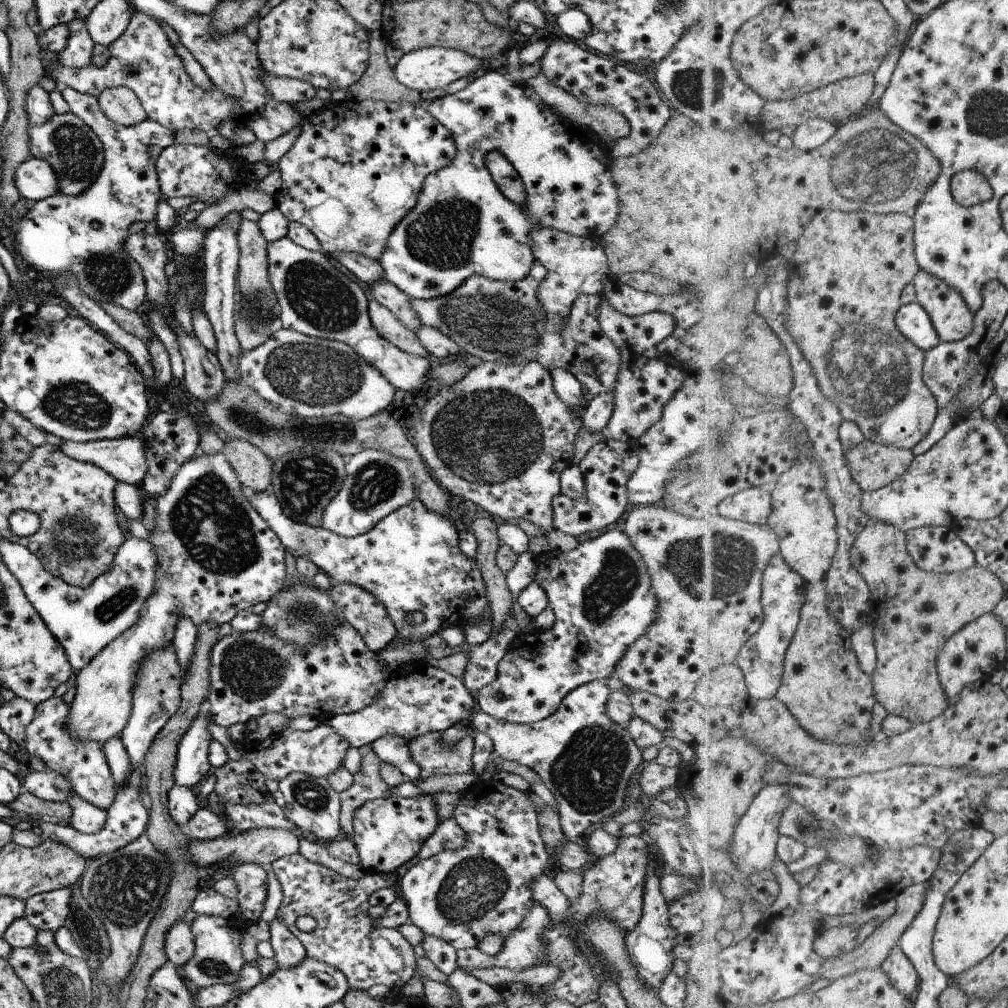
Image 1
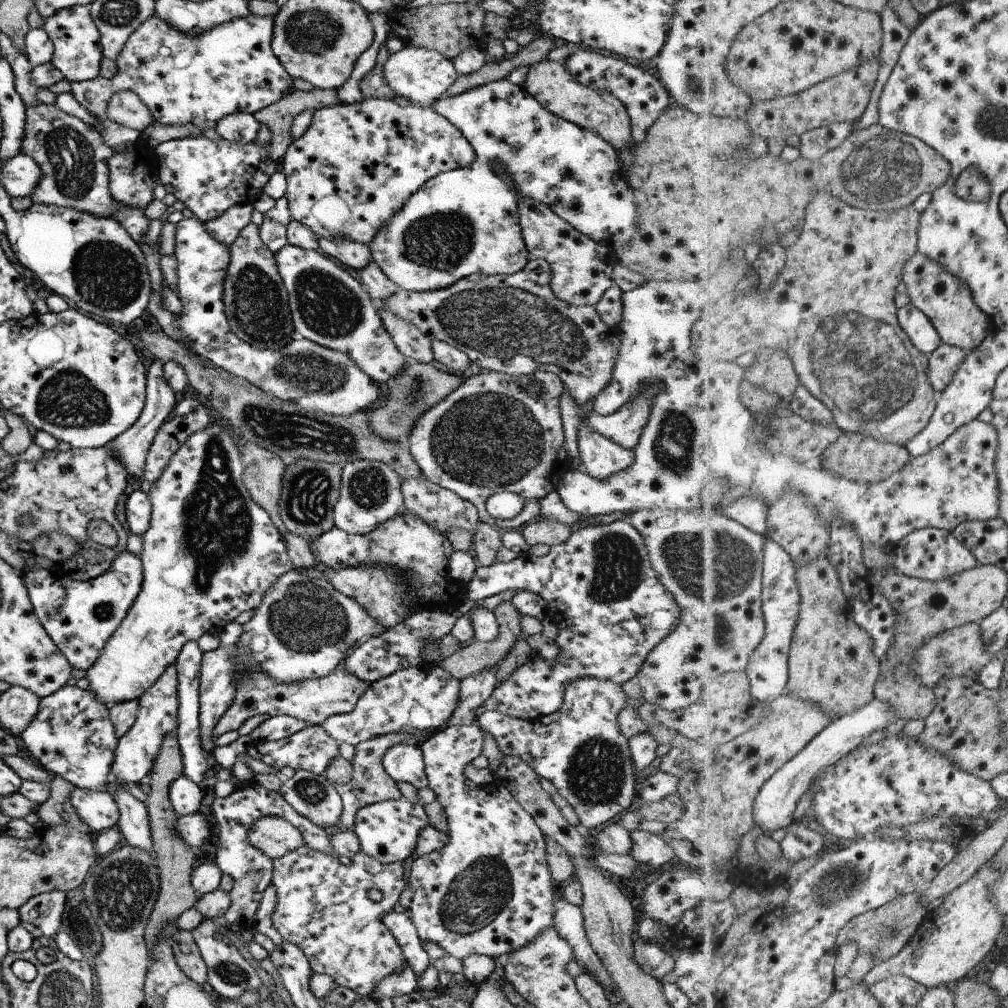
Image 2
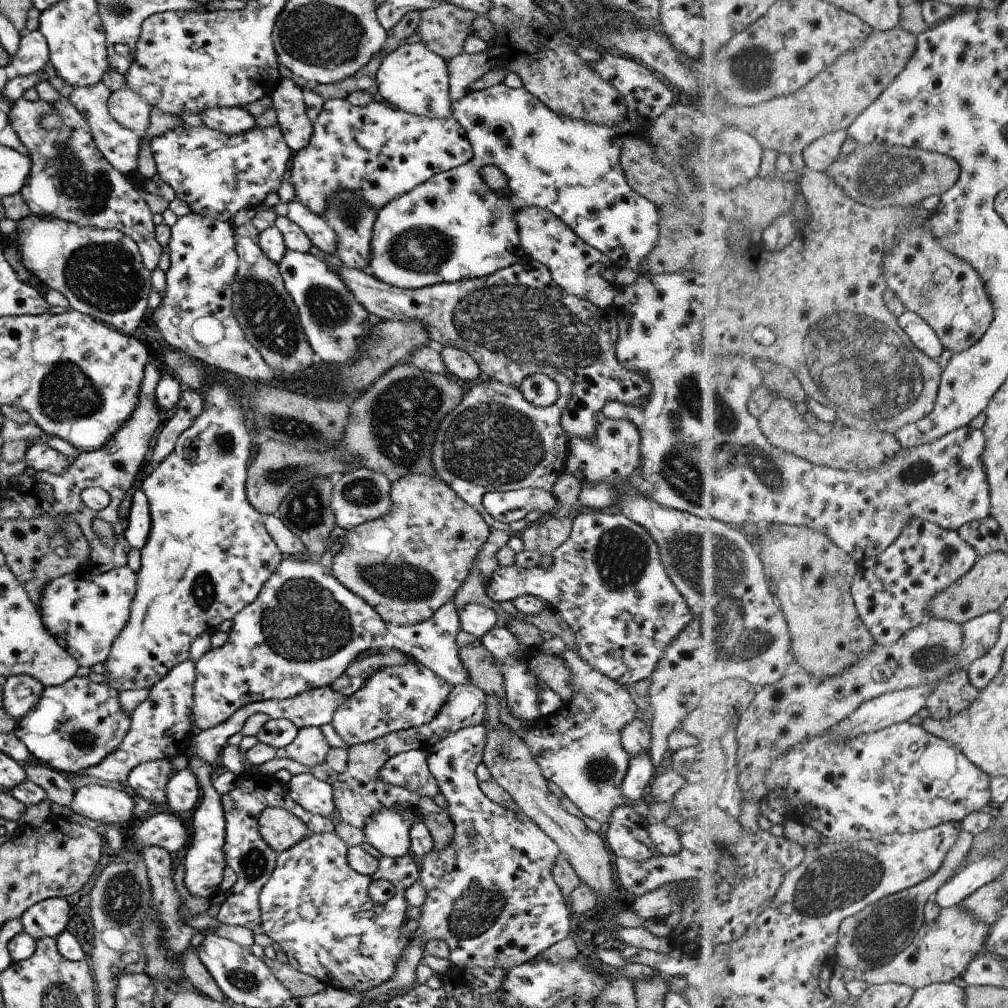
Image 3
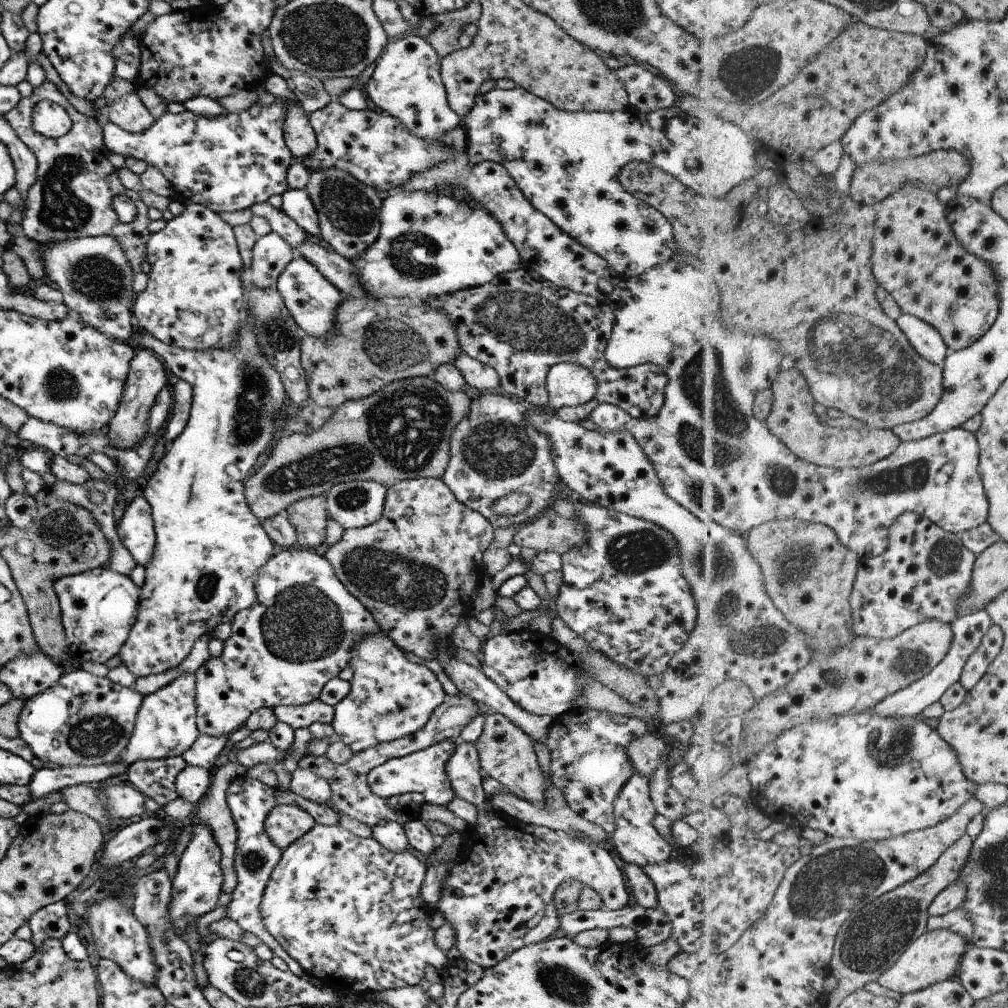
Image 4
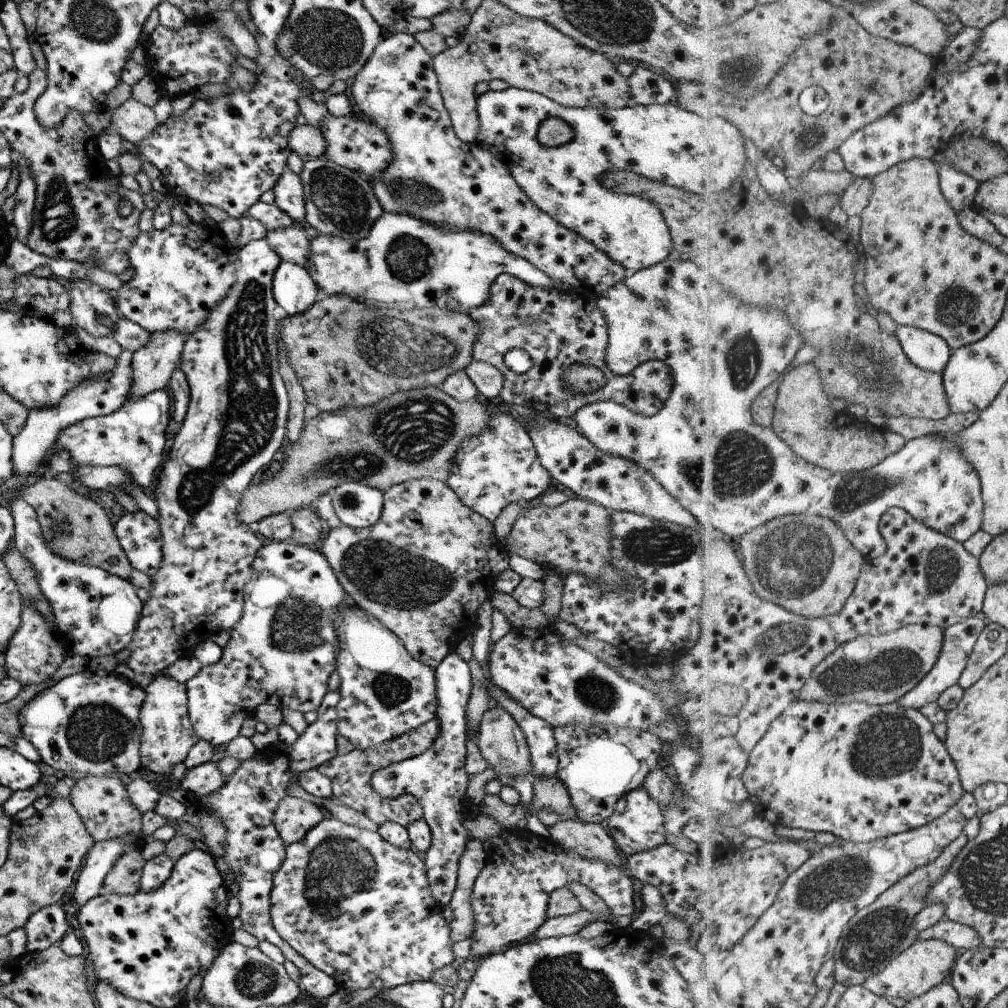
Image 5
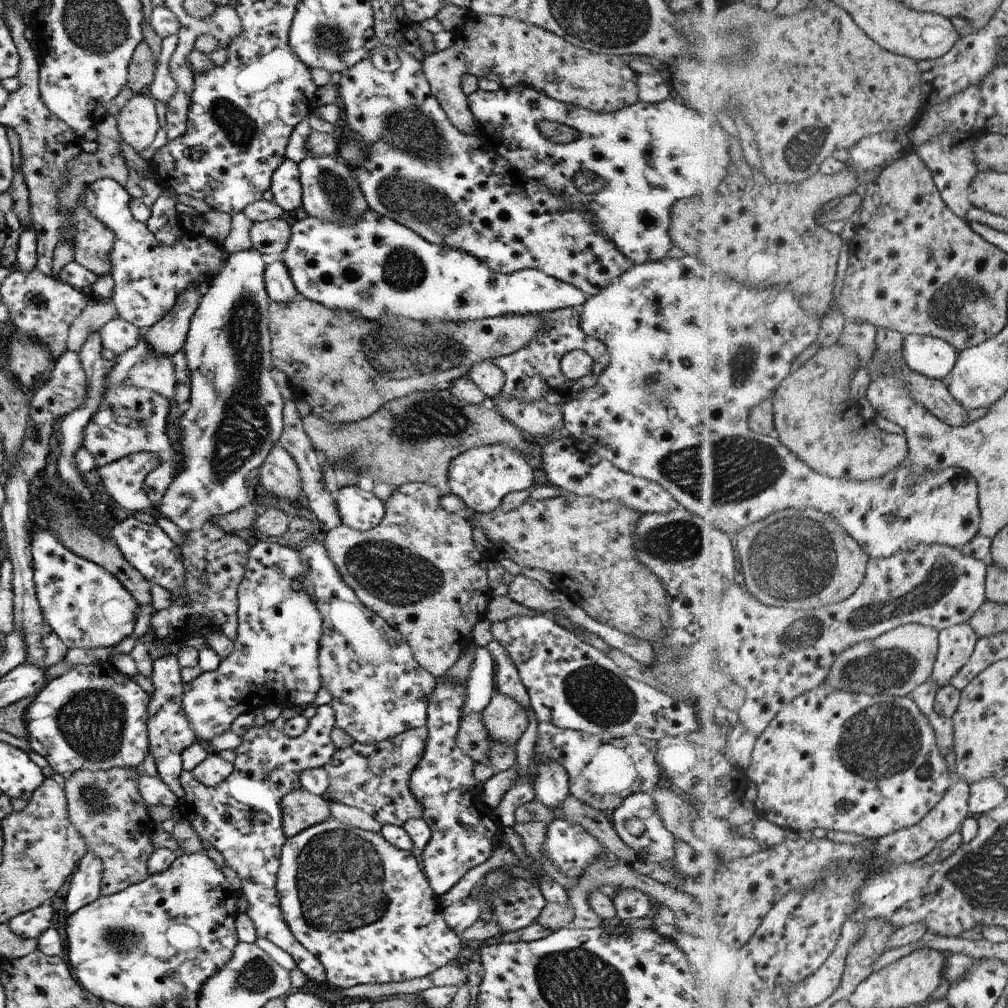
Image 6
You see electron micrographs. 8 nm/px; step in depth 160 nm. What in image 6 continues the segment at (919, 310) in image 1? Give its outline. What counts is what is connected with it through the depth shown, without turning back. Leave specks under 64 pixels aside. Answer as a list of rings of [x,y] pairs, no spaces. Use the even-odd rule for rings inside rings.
[[[906,335],[904,360],[918,373],[931,379],[949,376],[955,368],[959,350],[950,342],[933,335]]]

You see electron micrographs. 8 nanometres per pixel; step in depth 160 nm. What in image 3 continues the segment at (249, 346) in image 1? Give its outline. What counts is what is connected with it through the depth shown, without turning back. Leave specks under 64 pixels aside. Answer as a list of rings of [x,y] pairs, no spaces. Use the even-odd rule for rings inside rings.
[[[250,221],[240,225],[233,226],[234,229],[234,249],[237,253],[237,268],[230,284],[232,290],[231,297],[231,310],[240,331],[243,332],[244,339],[259,354],[261,358],[278,372],[281,371],[288,376],[288,380],[291,377],[298,377],[301,371],[307,370],[311,364],[314,363],[314,354],[307,344],[304,337],[301,325],[298,321],[298,312],[295,305],[292,303],[291,297],[287,294],[282,283],[281,275],[279,274],[277,265],[263,254],[263,251],[258,245],[258,232],[251,225]]]

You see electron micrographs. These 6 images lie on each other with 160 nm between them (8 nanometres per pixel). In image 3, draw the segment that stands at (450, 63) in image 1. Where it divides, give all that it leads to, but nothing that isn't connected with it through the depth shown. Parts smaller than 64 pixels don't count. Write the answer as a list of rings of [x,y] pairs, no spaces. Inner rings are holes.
[[[412,39],[385,54],[376,70],[376,83],[376,98],[395,109],[429,118],[451,117],[445,61],[421,42]]]

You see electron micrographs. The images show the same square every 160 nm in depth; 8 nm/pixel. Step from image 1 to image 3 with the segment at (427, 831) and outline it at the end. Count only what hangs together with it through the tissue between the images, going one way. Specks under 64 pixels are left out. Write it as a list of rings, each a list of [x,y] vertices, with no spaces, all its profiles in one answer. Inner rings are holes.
[[[381,807],[366,818],[361,830],[364,842],[383,856],[399,858],[409,852],[411,825],[419,821],[416,809],[395,810]]]

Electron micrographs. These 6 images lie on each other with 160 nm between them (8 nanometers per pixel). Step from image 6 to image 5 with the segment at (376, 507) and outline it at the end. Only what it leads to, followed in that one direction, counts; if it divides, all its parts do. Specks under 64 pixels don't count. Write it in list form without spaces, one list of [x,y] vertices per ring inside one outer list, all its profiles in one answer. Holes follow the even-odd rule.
[[[341,483],[327,492],[335,516],[348,527],[362,529],[380,517],[382,491],[363,483]]]

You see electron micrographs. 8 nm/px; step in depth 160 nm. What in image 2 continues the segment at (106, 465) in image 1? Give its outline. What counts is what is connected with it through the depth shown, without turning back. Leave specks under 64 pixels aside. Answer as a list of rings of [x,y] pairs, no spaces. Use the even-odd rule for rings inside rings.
[[[154,359],[146,371],[144,403],[139,418],[126,431],[113,437],[105,444],[106,448],[114,453],[114,457],[119,461],[119,464],[122,464],[125,472],[135,479],[141,478],[144,471],[145,455],[151,441],[161,423],[171,416],[174,404],[176,403],[173,389],[167,384],[163,376],[162,366],[163,360]]]

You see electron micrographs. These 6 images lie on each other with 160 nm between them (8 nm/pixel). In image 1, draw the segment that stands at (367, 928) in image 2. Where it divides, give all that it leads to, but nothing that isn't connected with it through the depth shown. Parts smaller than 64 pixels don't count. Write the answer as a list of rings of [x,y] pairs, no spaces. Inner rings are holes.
[[[299,852],[295,855],[284,856],[269,864],[275,878],[279,881],[282,899],[277,909],[279,917],[287,930],[303,945],[307,957],[316,958],[337,968],[345,976],[348,988],[366,991],[373,984],[383,984],[391,989],[394,986],[403,986],[414,973],[416,958],[413,957],[412,946],[399,934],[397,929],[377,927],[372,924],[366,910],[369,907],[367,897],[375,890],[390,887],[390,881],[385,880],[379,873],[365,872],[359,880],[353,880],[338,875],[323,865],[305,860]],[[297,916],[311,916],[315,920],[315,928],[310,932],[299,931],[295,927]]]

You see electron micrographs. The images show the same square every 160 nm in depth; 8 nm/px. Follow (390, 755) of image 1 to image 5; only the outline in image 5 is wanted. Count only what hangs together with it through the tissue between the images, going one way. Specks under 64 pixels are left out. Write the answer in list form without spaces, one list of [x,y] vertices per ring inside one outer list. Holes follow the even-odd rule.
[[[455,652],[434,668],[438,720],[438,733],[431,746],[413,758],[388,764],[370,776],[370,786],[383,798],[390,799],[399,795],[411,795],[422,808],[422,819],[430,830],[430,845],[425,851],[423,864],[426,881],[433,897],[442,907],[450,901],[456,885],[458,860],[464,844],[471,839],[461,825],[463,806],[469,804],[465,796],[467,773],[463,769],[465,758],[465,705],[471,692],[471,679],[467,663]]]

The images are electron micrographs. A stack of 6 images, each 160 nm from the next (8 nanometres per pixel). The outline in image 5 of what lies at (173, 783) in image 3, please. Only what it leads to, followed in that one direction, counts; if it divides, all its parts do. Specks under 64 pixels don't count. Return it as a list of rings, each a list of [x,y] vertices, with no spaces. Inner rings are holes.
[[[209,761],[187,769],[180,780],[180,786],[183,790],[202,797],[218,791],[224,782],[216,763]]]

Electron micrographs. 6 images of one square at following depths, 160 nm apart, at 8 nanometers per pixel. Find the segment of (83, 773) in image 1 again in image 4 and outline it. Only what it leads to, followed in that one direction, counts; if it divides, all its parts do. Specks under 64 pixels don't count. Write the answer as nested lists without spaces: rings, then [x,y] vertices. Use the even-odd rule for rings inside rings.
[[[75,669],[63,673],[47,690],[24,700],[16,722],[17,736],[45,766],[109,766],[122,757],[142,698],[131,687],[121,687],[106,677],[96,677],[83,669]]]

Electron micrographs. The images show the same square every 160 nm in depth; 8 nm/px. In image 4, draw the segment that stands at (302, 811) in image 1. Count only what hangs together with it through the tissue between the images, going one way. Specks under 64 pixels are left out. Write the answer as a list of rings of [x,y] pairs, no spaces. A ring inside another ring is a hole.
[[[299,767],[293,770],[287,789],[309,802],[329,803],[330,786],[326,780],[315,776],[310,770]]]

